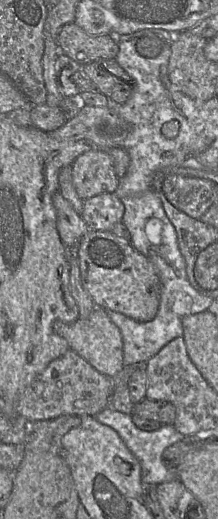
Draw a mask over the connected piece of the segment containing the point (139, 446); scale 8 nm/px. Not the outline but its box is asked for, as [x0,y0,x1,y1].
[96,407,185,485]

